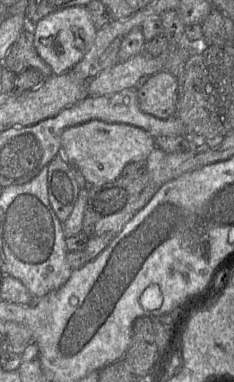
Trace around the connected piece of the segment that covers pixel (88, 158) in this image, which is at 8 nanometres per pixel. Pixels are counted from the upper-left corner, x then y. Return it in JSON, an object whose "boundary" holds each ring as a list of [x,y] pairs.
{"boundary":[[[90,120],[64,130],[61,135],[60,154],[83,174],[88,186],[102,186],[119,178],[129,163],[146,161],[154,148],[155,138],[143,129]]]}

